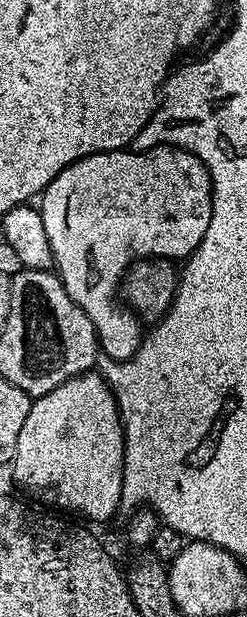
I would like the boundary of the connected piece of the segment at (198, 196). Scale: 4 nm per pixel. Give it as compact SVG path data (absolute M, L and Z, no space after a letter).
M161 144L154 147L153 150L147 151L147 153L125 148L102 152L101 154L91 154L85 158L79 158L77 162L66 168L62 168L62 172L58 172L58 176L54 176L54 180L50 180L50 184L44 189L43 194L39 195L38 209L42 216L42 224L46 224L46 240L50 240L50 252L52 253L55 273L59 274L60 282L66 288L70 300L74 300L74 304L78 304L78 308L82 308L82 312L86 312L86 316L90 316L90 320L96 329L98 346L103 357L110 358L114 362L125 362L126 359L135 357L136 350L140 347L142 341L142 330L140 334L141 319L137 318L127 305L119 304L120 306L116 306L116 298L118 302L118 291L121 289L124 275L128 273L128 268L138 261L177 260L176 258L187 260L200 247L202 236L206 236L206 228L210 225L210 216L212 215L210 172L204 167L202 160L198 160L196 154L177 146Z

